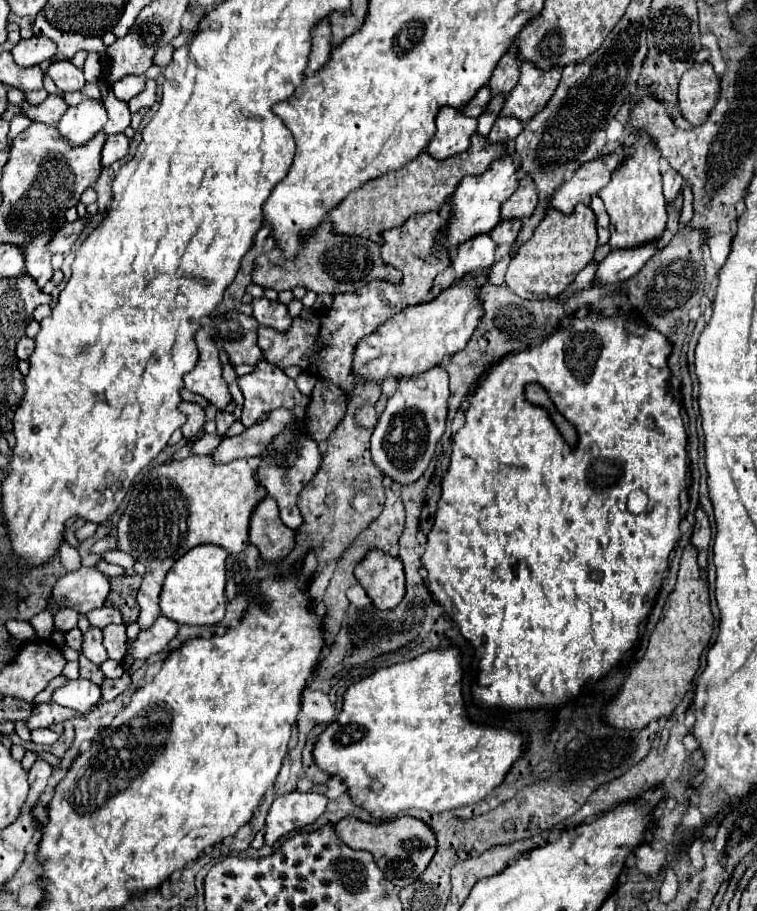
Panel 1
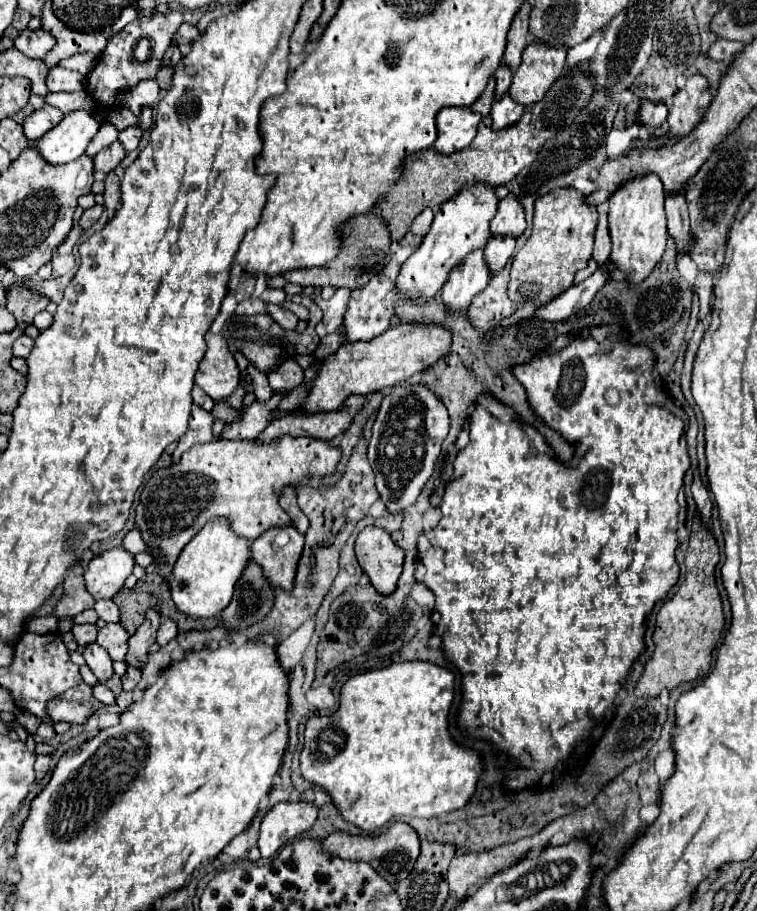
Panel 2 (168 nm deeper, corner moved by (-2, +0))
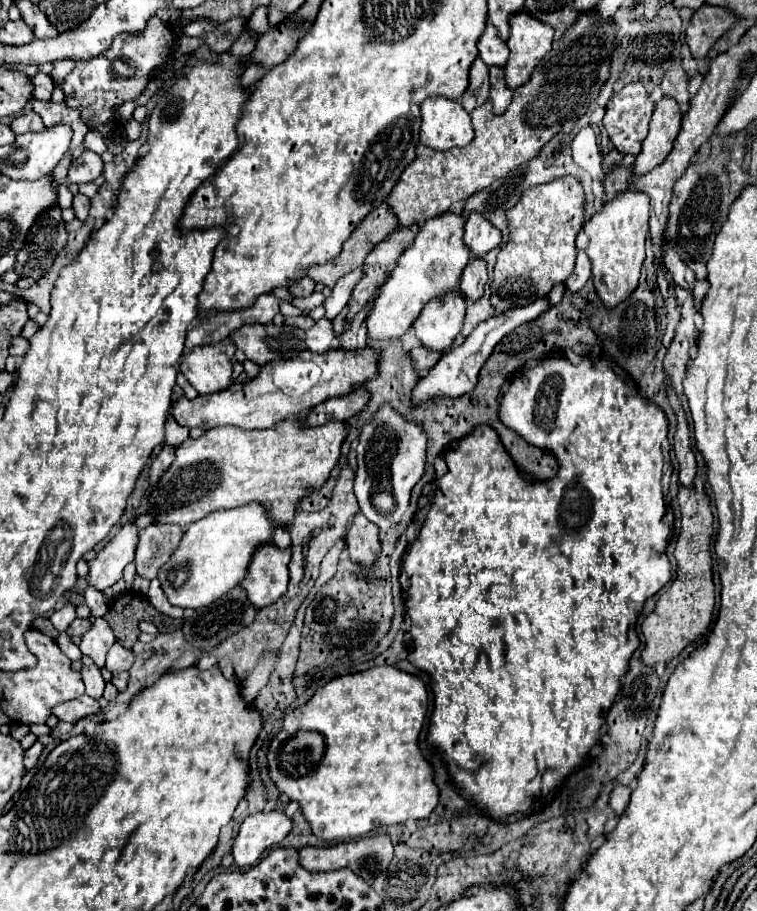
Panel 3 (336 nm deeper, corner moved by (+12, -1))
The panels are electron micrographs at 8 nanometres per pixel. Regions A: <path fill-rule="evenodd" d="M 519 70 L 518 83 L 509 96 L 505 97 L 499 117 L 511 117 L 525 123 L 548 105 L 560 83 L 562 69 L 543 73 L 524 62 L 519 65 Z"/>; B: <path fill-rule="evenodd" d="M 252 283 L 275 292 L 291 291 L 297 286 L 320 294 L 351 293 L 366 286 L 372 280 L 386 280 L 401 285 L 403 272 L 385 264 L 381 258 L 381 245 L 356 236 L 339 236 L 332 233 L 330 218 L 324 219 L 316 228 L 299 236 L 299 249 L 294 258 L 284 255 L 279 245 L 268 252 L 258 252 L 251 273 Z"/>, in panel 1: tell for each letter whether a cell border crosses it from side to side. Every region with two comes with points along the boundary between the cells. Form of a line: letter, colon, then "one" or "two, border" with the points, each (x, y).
A: one
B: one

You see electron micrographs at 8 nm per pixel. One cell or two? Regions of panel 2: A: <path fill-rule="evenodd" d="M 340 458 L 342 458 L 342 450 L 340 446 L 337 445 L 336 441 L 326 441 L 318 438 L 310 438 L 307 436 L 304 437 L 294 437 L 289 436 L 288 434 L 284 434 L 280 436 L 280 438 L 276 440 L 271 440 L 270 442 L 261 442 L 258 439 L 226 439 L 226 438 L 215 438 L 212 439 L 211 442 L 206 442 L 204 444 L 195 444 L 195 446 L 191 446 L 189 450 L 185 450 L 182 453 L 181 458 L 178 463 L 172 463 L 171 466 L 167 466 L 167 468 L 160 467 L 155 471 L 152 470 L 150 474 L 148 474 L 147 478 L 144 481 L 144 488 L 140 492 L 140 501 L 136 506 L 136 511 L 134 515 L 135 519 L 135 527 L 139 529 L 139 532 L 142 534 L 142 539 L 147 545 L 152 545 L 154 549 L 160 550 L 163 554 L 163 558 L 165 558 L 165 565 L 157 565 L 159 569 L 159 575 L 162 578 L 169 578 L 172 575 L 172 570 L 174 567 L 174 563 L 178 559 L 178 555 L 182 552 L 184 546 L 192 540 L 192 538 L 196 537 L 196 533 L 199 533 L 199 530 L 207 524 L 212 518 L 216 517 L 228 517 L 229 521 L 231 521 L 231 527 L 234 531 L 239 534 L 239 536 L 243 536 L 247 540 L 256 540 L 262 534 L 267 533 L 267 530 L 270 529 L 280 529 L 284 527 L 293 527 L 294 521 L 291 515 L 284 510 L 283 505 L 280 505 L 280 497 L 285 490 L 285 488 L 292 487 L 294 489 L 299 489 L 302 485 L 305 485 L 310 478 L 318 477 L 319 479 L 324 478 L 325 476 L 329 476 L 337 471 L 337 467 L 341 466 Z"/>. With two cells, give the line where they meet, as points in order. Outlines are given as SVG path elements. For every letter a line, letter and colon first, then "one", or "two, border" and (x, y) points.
A: one

